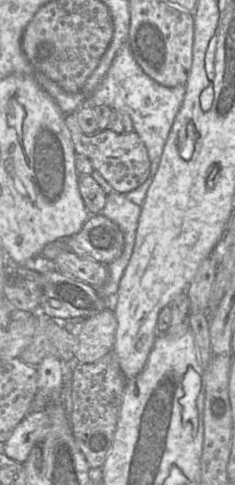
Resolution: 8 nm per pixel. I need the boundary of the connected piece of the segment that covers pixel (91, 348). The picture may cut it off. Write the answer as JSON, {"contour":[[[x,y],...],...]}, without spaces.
{"contour":[[[106,308],[98,314],[83,320],[78,329],[72,333],[77,336],[79,341],[78,349],[75,353],[75,363],[87,364],[101,359],[107,353],[112,351],[117,321],[111,308]]]}

